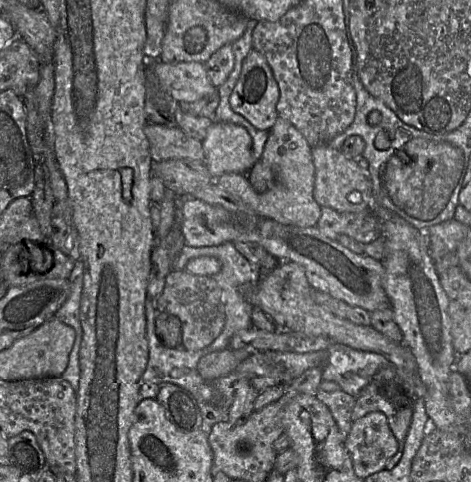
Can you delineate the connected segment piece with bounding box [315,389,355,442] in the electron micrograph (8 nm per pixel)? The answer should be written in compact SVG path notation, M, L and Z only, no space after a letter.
M342 389L333 392L318 390L315 397L325 404L330 410L337 427L343 436L343 442L348 435L352 421L351 413L355 404L355 397L344 392Z

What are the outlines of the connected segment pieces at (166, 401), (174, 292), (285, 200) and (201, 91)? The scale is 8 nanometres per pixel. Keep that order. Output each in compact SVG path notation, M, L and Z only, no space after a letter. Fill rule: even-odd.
M165 384L156 397L167 418L182 432L202 429L202 416L194 396L175 384Z
M172 270L165 279L162 294L154 301L158 312L177 316L182 324L182 344L190 351L209 347L222 333L225 326L224 294L210 276L198 276L182 270Z
M278 116L268 130L268 138L260 158L273 171L274 186L264 193L257 193L245 174L235 173L223 174L214 181L216 185L240 199L258 217L269 218L283 225L316 226L321 207L313 198L315 168L311 151L312 148L302 134L289 121Z
M160 59L153 64L161 87L178 103L191 103L217 90L211 83L201 62L165 63Z

